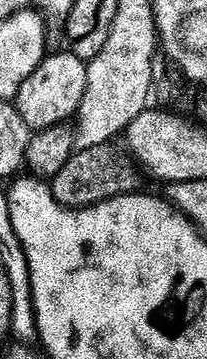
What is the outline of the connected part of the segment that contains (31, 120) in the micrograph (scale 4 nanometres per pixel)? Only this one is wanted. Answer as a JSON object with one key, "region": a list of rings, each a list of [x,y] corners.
{"region":[[[66,51],[59,55],[50,53],[45,56],[35,72],[24,81],[16,98],[20,117],[24,117],[31,129],[41,133],[49,127],[69,124],[77,116],[88,85],[87,66],[85,58],[82,60],[80,56],[69,55]]]}

